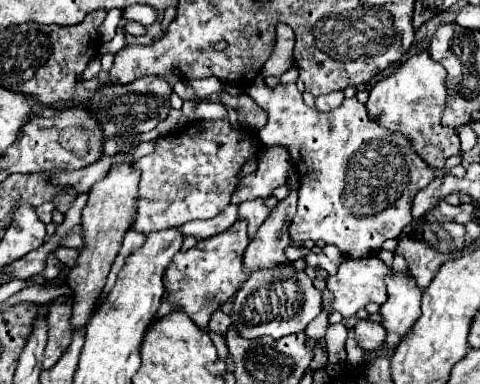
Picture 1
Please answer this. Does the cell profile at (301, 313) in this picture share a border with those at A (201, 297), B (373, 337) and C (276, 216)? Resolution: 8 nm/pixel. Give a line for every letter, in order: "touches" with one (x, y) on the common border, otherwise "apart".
A: touches (239, 287)
B: apart
C: touches (269, 268)

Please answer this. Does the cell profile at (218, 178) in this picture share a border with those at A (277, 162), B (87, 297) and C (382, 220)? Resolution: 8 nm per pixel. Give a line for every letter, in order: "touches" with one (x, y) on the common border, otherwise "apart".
A: touches (246, 174)
B: touches (137, 192)
C: touches (258, 140)

